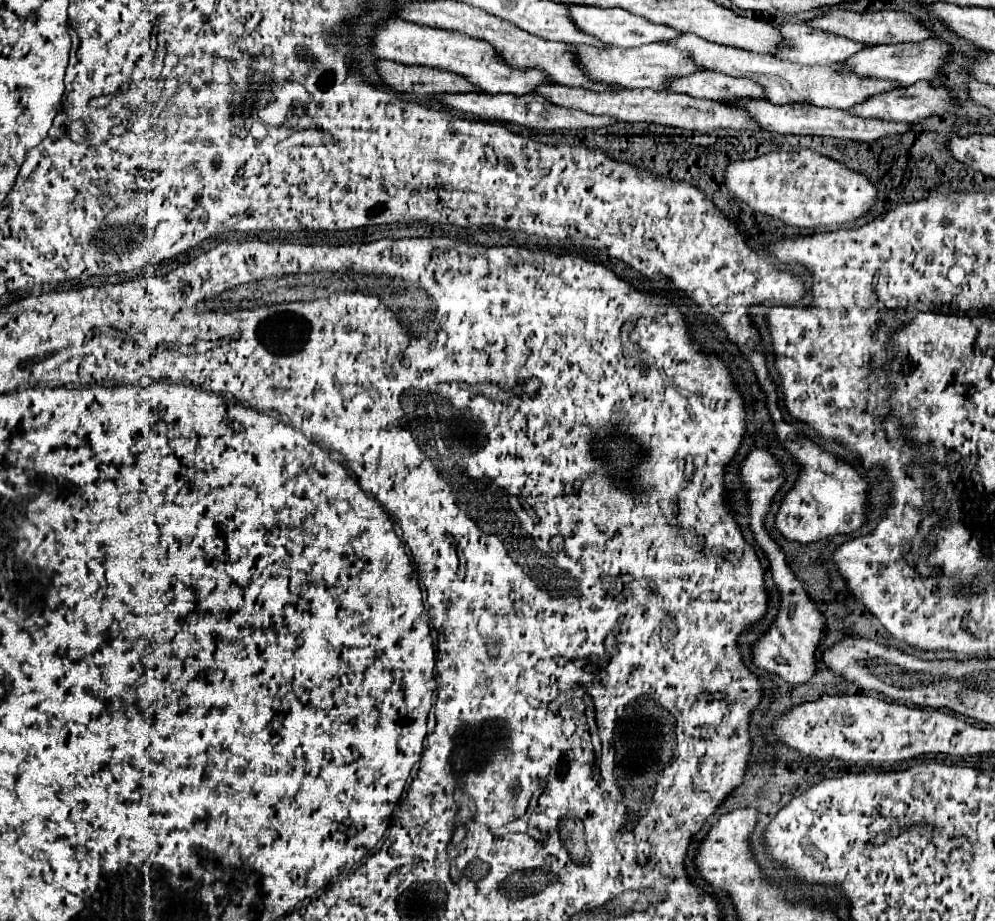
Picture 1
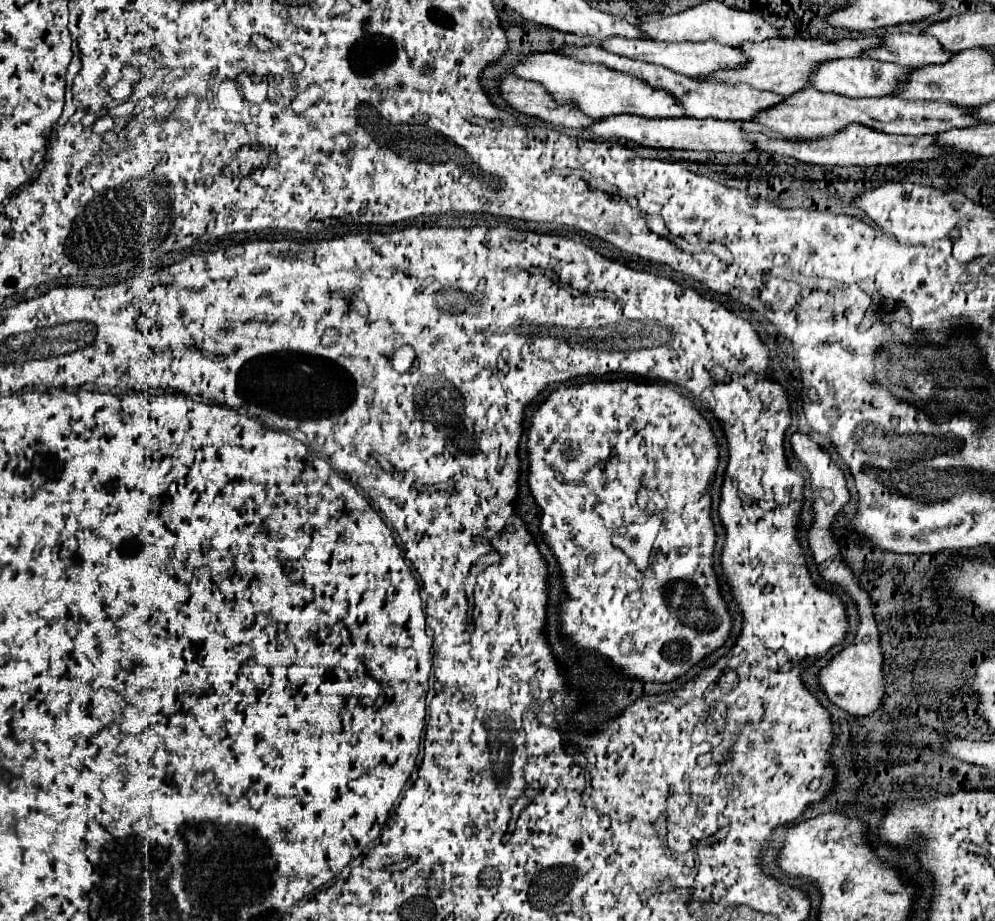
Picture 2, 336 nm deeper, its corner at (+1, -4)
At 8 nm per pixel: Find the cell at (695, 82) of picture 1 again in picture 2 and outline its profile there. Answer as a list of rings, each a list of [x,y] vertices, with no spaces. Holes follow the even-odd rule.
[[[801,89],[793,97],[785,97],[781,105],[773,105],[765,113],[757,113],[753,119],[783,137],[819,137],[833,135],[849,123],[863,123],[883,133],[897,135],[933,135],[953,127],[977,125],[979,119],[971,117],[969,107],[957,107],[945,101],[905,101],[899,97],[879,97],[879,99],[849,99],[843,95],[821,93],[817,89]]]

